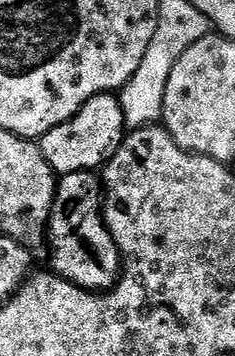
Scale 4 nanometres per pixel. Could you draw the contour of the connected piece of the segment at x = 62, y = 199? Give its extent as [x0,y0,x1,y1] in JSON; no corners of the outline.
[46,171,120,293]

